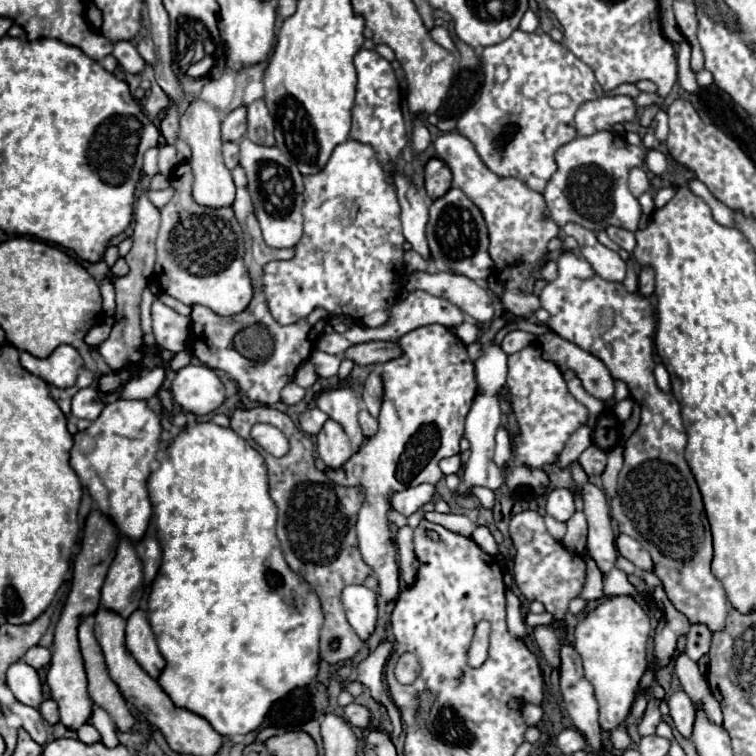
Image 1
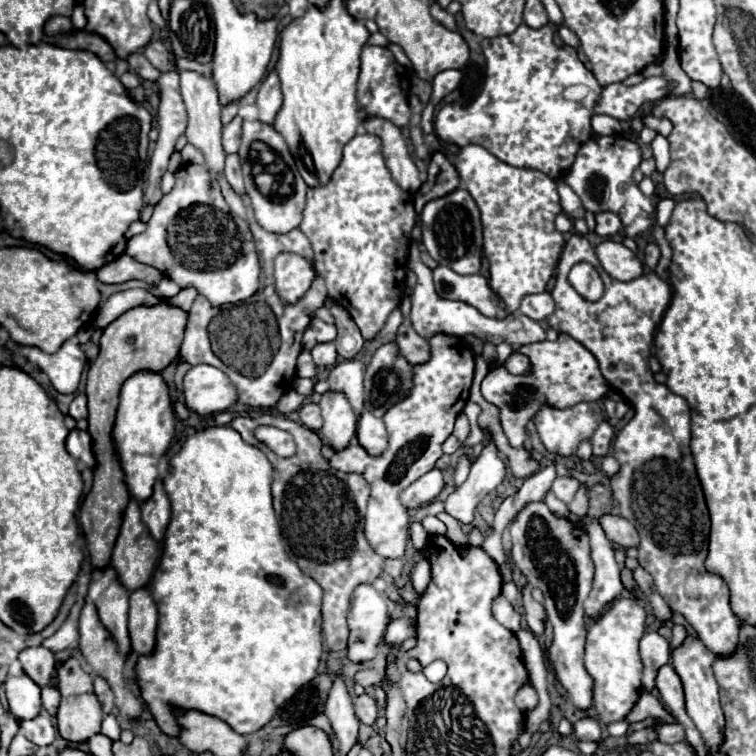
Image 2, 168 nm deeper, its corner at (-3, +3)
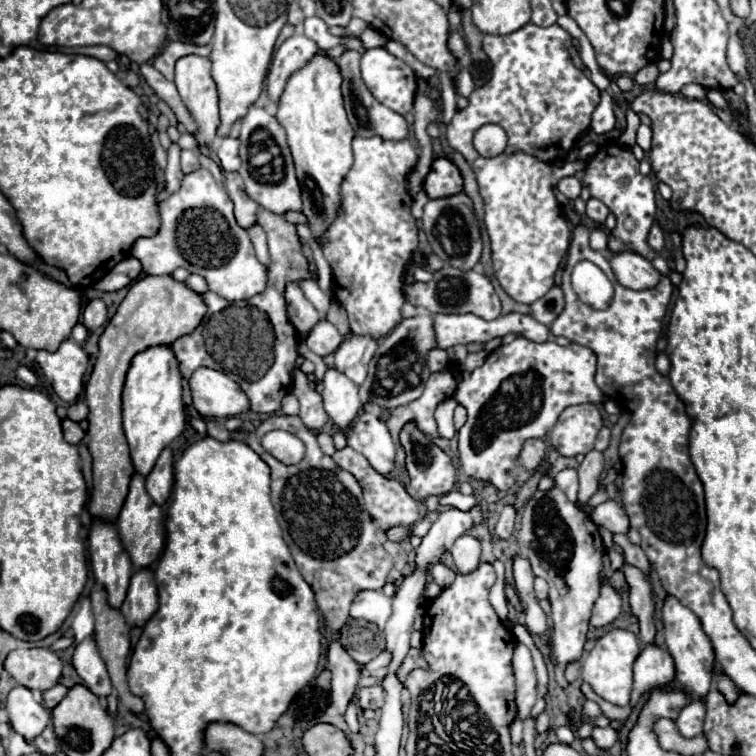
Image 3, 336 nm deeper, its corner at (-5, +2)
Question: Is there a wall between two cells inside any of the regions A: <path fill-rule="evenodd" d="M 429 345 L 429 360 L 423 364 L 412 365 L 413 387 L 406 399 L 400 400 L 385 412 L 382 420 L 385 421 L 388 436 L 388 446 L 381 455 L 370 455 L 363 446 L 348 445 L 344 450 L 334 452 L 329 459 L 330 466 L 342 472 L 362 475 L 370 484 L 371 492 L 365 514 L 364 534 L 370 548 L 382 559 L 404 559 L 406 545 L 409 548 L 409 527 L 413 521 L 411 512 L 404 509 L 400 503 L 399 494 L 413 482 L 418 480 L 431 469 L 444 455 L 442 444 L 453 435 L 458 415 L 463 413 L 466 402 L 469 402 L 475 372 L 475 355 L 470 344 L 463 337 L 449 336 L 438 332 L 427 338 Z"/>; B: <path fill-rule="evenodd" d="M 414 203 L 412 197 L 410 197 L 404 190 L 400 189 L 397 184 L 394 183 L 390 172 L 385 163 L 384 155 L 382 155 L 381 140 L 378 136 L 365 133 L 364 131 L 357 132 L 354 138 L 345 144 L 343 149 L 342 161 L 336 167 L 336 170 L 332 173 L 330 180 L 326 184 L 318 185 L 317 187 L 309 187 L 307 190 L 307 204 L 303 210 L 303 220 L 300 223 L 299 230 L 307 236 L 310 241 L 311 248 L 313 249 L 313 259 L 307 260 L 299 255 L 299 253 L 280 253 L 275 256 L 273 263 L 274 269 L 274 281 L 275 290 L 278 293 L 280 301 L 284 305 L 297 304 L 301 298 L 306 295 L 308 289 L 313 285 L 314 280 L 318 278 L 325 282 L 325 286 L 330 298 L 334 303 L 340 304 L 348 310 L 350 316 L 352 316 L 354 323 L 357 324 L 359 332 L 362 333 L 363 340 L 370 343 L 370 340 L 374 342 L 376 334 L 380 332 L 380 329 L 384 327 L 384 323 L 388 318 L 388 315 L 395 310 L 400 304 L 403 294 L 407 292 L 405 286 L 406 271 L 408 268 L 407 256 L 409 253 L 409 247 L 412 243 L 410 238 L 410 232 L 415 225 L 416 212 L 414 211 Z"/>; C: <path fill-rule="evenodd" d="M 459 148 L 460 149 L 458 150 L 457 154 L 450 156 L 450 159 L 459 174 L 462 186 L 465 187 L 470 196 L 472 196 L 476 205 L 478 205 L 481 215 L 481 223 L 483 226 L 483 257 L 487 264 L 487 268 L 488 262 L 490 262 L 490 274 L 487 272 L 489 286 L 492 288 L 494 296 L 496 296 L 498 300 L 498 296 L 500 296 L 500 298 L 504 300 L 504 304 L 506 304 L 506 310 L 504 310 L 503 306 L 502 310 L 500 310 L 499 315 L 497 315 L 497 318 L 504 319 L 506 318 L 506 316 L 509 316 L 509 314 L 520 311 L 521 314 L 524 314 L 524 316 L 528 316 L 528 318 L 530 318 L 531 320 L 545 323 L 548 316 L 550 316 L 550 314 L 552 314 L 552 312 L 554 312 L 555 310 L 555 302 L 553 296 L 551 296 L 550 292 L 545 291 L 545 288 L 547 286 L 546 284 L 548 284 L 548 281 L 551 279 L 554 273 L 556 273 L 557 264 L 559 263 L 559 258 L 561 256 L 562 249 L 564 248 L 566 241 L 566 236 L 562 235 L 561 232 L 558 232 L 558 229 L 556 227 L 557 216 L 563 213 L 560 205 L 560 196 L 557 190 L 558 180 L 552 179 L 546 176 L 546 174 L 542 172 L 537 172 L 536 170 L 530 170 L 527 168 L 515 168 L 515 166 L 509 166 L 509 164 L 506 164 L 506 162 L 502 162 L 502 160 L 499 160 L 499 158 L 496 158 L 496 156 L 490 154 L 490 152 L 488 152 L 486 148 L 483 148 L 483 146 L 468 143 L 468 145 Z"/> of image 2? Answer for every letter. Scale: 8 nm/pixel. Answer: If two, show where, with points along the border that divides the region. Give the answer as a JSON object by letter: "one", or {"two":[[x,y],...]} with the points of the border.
{"A":"one","B":"one","C":{"two":[[544,291],[526,295],[519,302],[518,310]]}}

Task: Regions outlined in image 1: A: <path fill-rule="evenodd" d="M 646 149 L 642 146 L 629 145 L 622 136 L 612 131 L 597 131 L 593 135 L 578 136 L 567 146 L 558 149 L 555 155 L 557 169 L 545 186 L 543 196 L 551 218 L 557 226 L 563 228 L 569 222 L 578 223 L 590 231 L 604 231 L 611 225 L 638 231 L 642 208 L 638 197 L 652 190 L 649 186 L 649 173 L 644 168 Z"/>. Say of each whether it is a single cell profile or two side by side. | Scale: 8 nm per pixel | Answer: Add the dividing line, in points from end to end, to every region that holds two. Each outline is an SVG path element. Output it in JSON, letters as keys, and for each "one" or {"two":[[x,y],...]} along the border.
{"A":{"two":[[643,167],[634,167],[629,172],[627,178],[627,188],[636,198]]}}

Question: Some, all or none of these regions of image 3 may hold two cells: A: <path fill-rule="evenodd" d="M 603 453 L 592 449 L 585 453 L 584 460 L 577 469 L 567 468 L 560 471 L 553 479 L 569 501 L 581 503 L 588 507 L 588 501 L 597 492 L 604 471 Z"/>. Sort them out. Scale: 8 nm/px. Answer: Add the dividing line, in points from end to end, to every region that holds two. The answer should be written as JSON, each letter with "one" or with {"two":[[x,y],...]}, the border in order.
{"A":{"two":[[577,469],[578,485],[577,500]]}}

